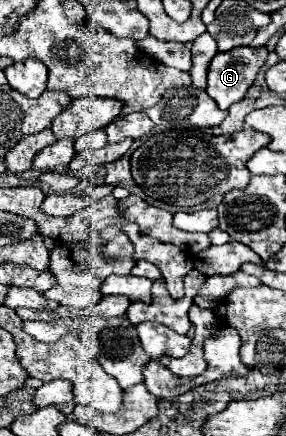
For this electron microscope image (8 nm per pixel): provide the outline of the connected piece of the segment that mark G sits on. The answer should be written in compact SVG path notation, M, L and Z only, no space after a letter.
M236 47L228 53L218 53L212 59L206 93L222 111L246 95L256 73L264 65L266 55L266 47Z

